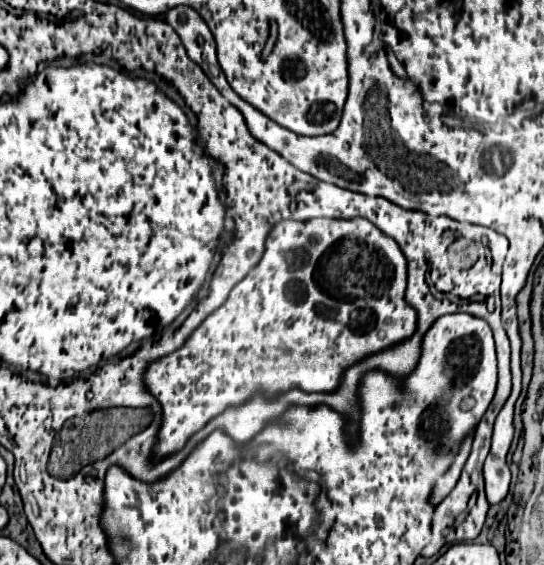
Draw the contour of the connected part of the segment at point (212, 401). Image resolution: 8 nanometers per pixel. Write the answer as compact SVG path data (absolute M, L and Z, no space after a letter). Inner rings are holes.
M314 218L314 220L306 220L306 222L294 222L294 220L278 222L268 234L266 252L264 252L262 260L258 262L258 266L254 270L250 270L250 274L244 280L240 280L232 288L228 300L196 328L196 332L188 338L188 342L180 350L150 364L150 368L144 376L144 382L146 382L148 390L152 392L152 396L162 404L162 410L164 410L164 422L162 422L162 428L158 434L158 446L154 448L154 456L162 458L162 454L172 454L172 452L180 450L196 430L200 430L210 418L218 416L226 406L236 406L236 404L248 400L258 390L264 390L264 392L270 390L268 382L272 382L272 392L268 392L266 396L272 396L290 386L300 386L306 392L330 392L334 386L338 386L338 378L346 366L350 366L352 362L356 362L368 354L374 354L386 346L392 346L392 344L400 342L402 338L408 338L414 332L416 310L412 310L412 306L408 306L404 302L404 290L406 290L406 258L404 258L402 250L398 248L398 244L392 238L384 236L368 220L364 220L364 218L352 218L352 220ZM274 382L292 382L292 384L288 384L284 388Z

